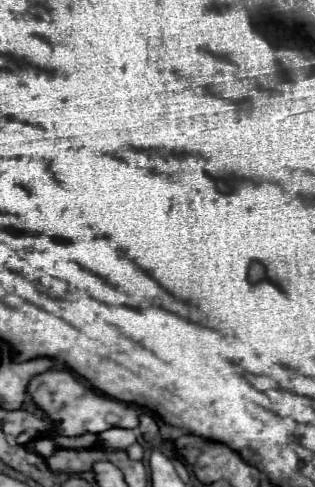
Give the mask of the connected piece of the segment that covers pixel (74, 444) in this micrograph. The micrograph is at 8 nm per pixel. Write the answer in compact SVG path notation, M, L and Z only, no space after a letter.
M54 433L54 439L64 445L66 449L88 449L96 443L96 435L82 435L82 437L76 437L76 439L68 439L68 437L60 437Z

